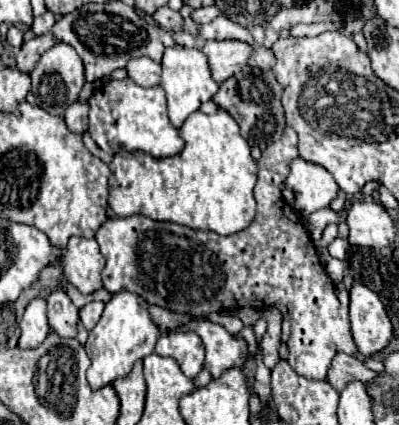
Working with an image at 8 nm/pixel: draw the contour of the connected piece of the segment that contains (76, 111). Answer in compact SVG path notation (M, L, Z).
M76 100L66 108L64 120L72 132L82 134L88 128L88 102Z

